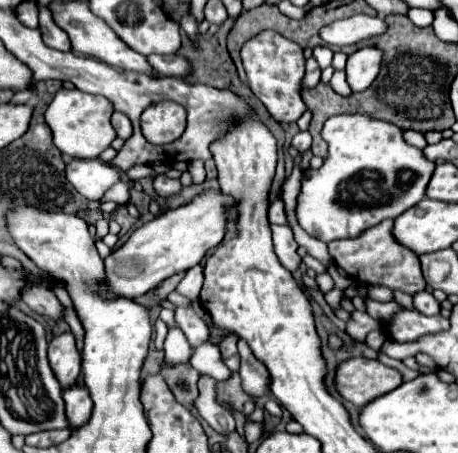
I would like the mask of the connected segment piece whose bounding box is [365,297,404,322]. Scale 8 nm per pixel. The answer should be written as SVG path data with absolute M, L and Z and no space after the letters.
M365 297L366 311L377 321L387 322L390 320L397 311L401 311L404 307L395 301L391 302L378 302L373 301L371 297Z

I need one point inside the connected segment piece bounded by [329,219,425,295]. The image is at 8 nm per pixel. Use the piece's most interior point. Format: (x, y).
(375, 257)

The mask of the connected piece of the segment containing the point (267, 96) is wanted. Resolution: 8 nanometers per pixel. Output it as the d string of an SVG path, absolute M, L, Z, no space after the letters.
M263 31L243 45L241 59L247 73L249 89L267 107L269 115L275 121L293 123L307 111L307 105L301 99L301 81L305 77L305 57L303 57L303 49L295 41L275 31Z

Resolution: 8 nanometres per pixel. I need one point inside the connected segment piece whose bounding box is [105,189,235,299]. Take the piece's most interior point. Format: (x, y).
(173, 242)

